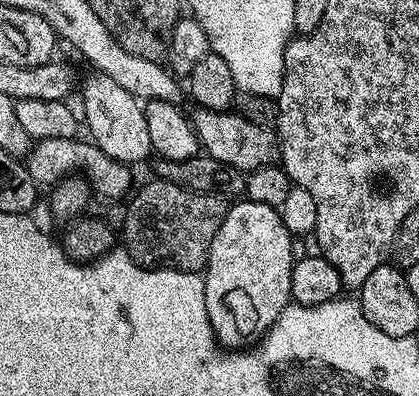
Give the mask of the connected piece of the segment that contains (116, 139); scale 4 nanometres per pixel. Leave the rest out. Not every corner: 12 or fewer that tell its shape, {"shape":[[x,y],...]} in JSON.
{"shape":[[90,73],[79,92],[90,141],[107,157],[150,157],[142,103]]}

